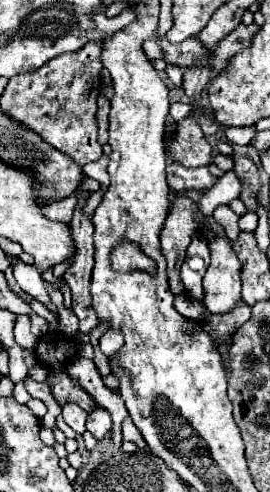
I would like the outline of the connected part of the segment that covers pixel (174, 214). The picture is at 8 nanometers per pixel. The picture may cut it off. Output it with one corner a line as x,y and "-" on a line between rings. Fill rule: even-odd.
177,196
175,204
169,210
161,232
161,254
167,260
167,276
169,288
175,296
185,294
179,270
185,262
185,250
191,242
191,236
199,230
203,216
199,216
199,208
193,200

